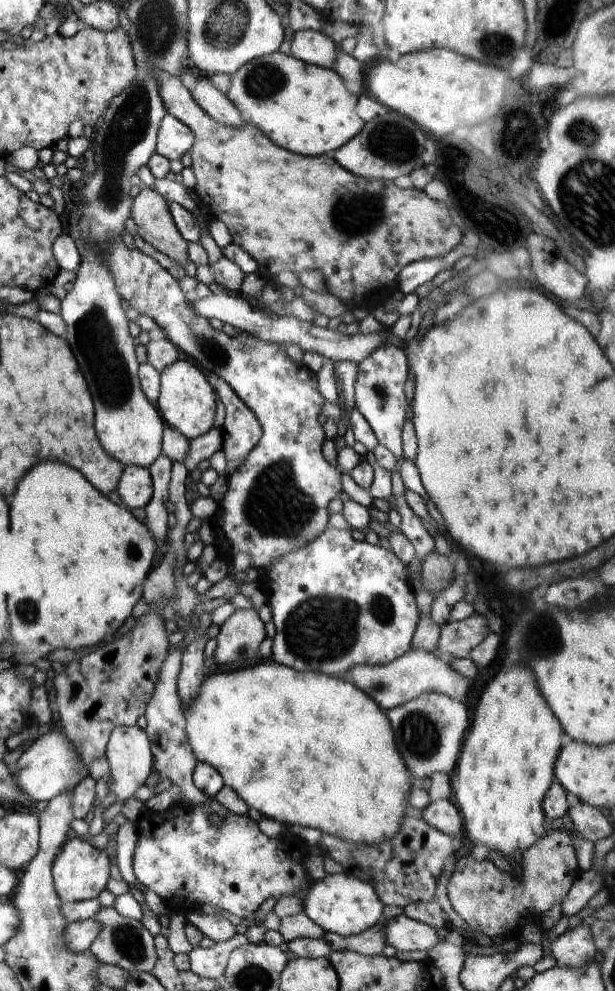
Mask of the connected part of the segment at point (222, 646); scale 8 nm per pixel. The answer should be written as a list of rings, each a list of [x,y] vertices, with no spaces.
[[[253,608],[236,610],[225,623],[219,626],[216,649],[213,653],[214,660],[219,665],[218,668],[228,666],[228,670],[242,670],[256,666],[260,662],[258,646],[265,638],[267,638],[265,624],[260,619],[258,612]]]

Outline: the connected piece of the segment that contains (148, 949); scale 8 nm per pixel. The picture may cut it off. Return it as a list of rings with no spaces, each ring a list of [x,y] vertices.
[[[113,906],[102,907],[95,915],[101,924],[98,938],[92,942],[89,951],[101,962],[114,965],[130,973],[151,973],[157,961],[155,936],[144,927],[142,922],[122,916]]]

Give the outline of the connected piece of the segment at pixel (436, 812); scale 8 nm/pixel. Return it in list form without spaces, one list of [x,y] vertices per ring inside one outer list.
[[[453,800],[432,801],[423,809],[423,819],[436,830],[444,834],[456,833],[456,839],[462,836],[462,817]]]

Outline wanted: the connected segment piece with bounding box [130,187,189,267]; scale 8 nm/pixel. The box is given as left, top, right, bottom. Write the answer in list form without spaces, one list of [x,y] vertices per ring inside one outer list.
[[[143,187],[132,201],[130,217],[146,243],[178,266],[184,267],[189,262],[188,242],[178,232],[167,202],[158,192]]]

